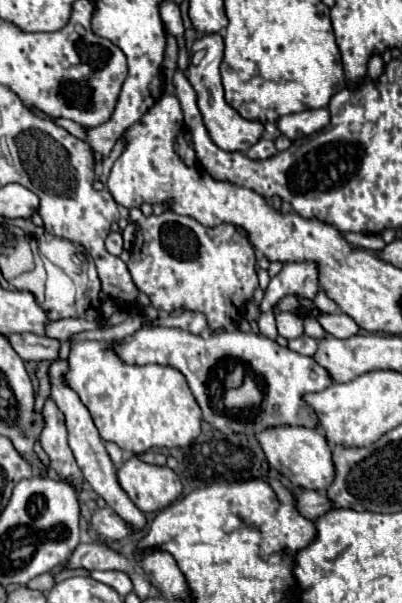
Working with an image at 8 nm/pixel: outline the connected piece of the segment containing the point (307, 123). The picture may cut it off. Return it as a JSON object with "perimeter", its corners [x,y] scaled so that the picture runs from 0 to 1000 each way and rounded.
{"perimeter":[[[813,179],[794,182],[759,182],[744,189],[714,189],[689,199],[689,212],[699,222],[709,222],[719,232],[749,232],[759,226],[774,226],[808,212],[818,206],[818,186]]]}

